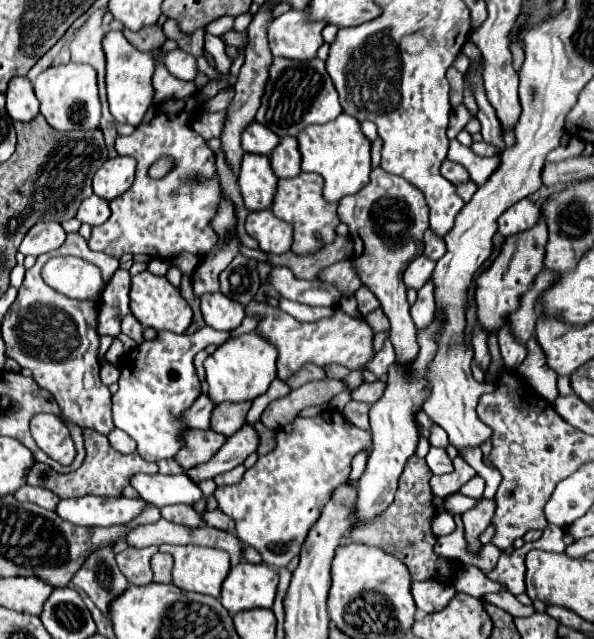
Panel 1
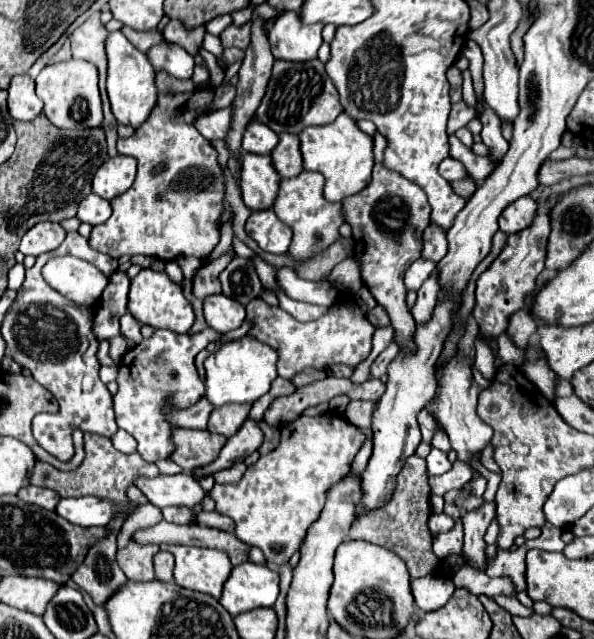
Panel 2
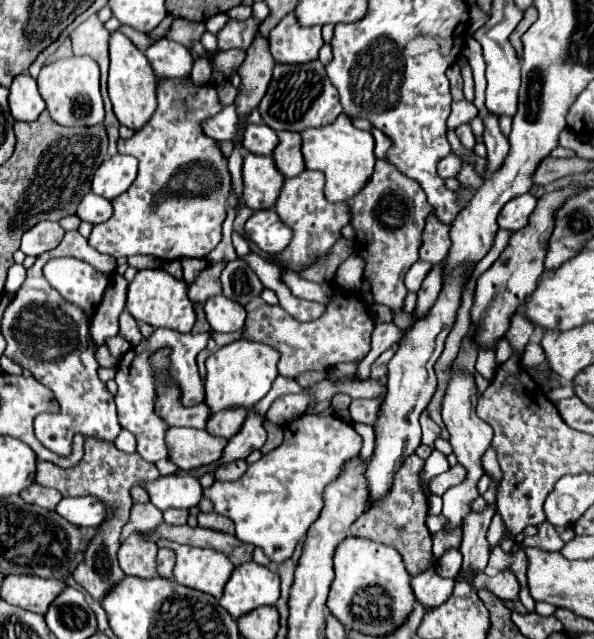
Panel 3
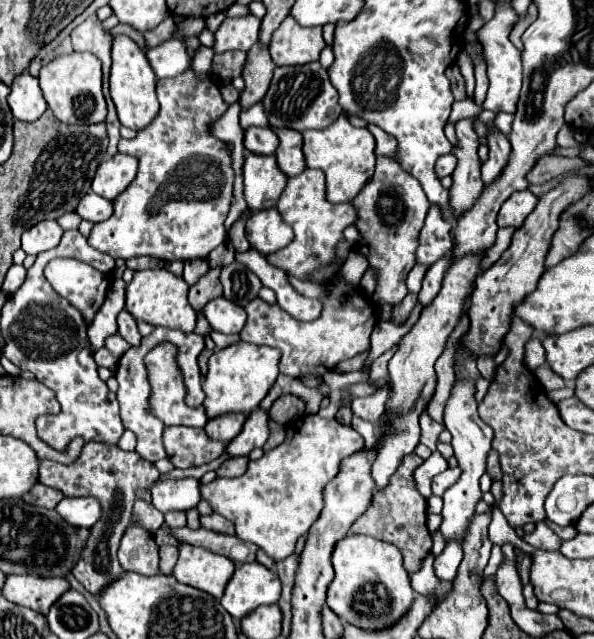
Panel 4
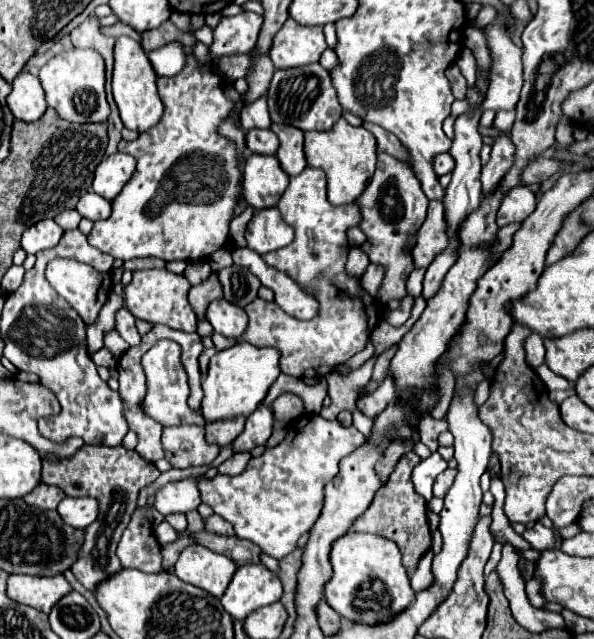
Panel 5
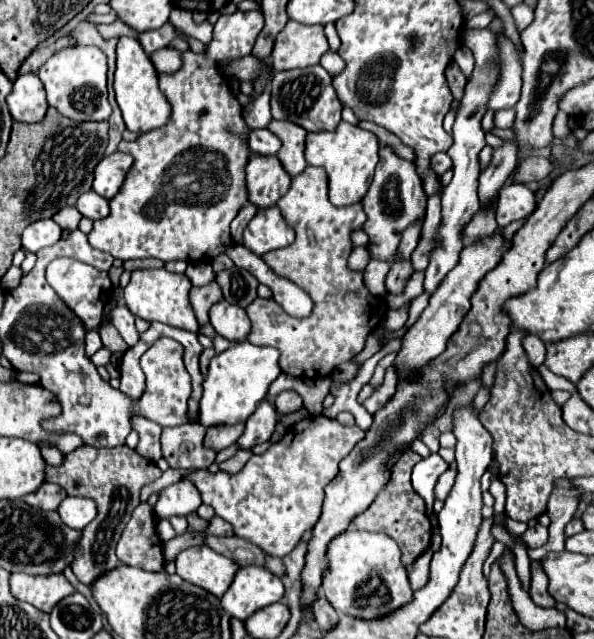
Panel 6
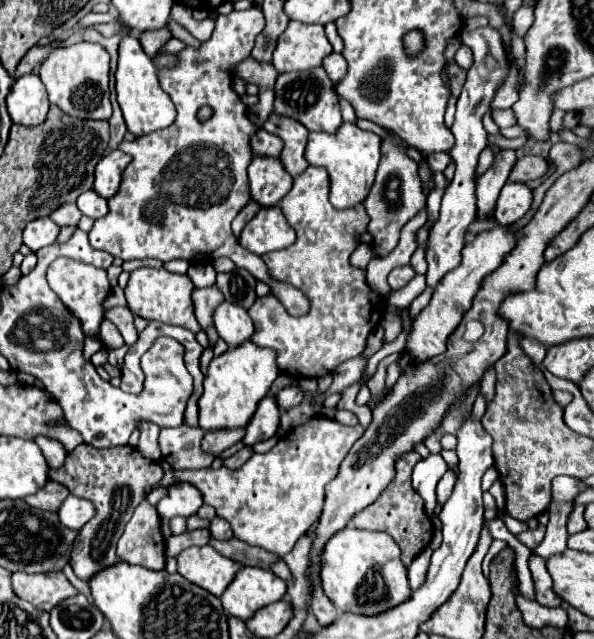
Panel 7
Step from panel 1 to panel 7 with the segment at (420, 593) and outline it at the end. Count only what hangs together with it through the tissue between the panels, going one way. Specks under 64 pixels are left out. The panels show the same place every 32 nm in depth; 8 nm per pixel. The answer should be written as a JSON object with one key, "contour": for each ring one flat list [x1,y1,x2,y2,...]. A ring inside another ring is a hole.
{"contour":[[426,546,416,558,414,562,410,564,408,568,408,580,410,580,410,588,416,590,422,586,422,582,426,580,426,570,428,570,428,564,430,564,430,556,432,556,432,548]]}

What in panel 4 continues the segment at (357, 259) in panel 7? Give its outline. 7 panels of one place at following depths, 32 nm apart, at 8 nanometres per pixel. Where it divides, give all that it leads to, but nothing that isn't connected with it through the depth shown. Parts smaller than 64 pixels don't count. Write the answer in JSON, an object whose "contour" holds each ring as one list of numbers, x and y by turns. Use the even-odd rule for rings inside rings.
{"contour":[[352,250,346,258,346,262,342,264,342,276,344,276,344,280,348,280,352,284,358,284,360,276,366,272,366,268,368,268,366,258,360,256,358,250]]}

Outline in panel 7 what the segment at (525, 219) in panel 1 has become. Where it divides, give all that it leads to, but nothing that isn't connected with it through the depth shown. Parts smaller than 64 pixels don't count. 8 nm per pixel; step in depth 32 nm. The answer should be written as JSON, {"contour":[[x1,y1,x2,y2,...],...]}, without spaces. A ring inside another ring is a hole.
{"contour":[[506,182,496,202,494,218,498,224,512,224,520,220,532,204,532,190,526,184]]}

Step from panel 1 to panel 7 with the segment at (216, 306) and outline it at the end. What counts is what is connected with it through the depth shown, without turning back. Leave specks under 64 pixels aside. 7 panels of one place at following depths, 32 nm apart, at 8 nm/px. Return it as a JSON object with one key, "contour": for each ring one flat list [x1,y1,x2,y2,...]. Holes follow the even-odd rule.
{"contour":[[222,302,220,308,214,312,214,326,218,330,218,336,230,346,236,348,252,338,254,324,250,320,250,314,246,308]]}

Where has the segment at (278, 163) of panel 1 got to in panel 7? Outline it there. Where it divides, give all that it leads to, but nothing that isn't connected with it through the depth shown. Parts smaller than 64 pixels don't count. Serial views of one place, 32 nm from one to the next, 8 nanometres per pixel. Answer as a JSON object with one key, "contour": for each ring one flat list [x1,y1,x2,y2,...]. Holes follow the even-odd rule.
{"contour":[[272,112,268,116,268,120,264,122,264,130,270,134,276,134,278,138,282,138,284,142,284,150,280,154,280,160,284,164,284,168,292,174,298,176,302,174,310,164,304,158,304,150,306,150,306,142,308,142,308,128,304,124,300,124,294,118,288,116,278,116,276,112]]}

